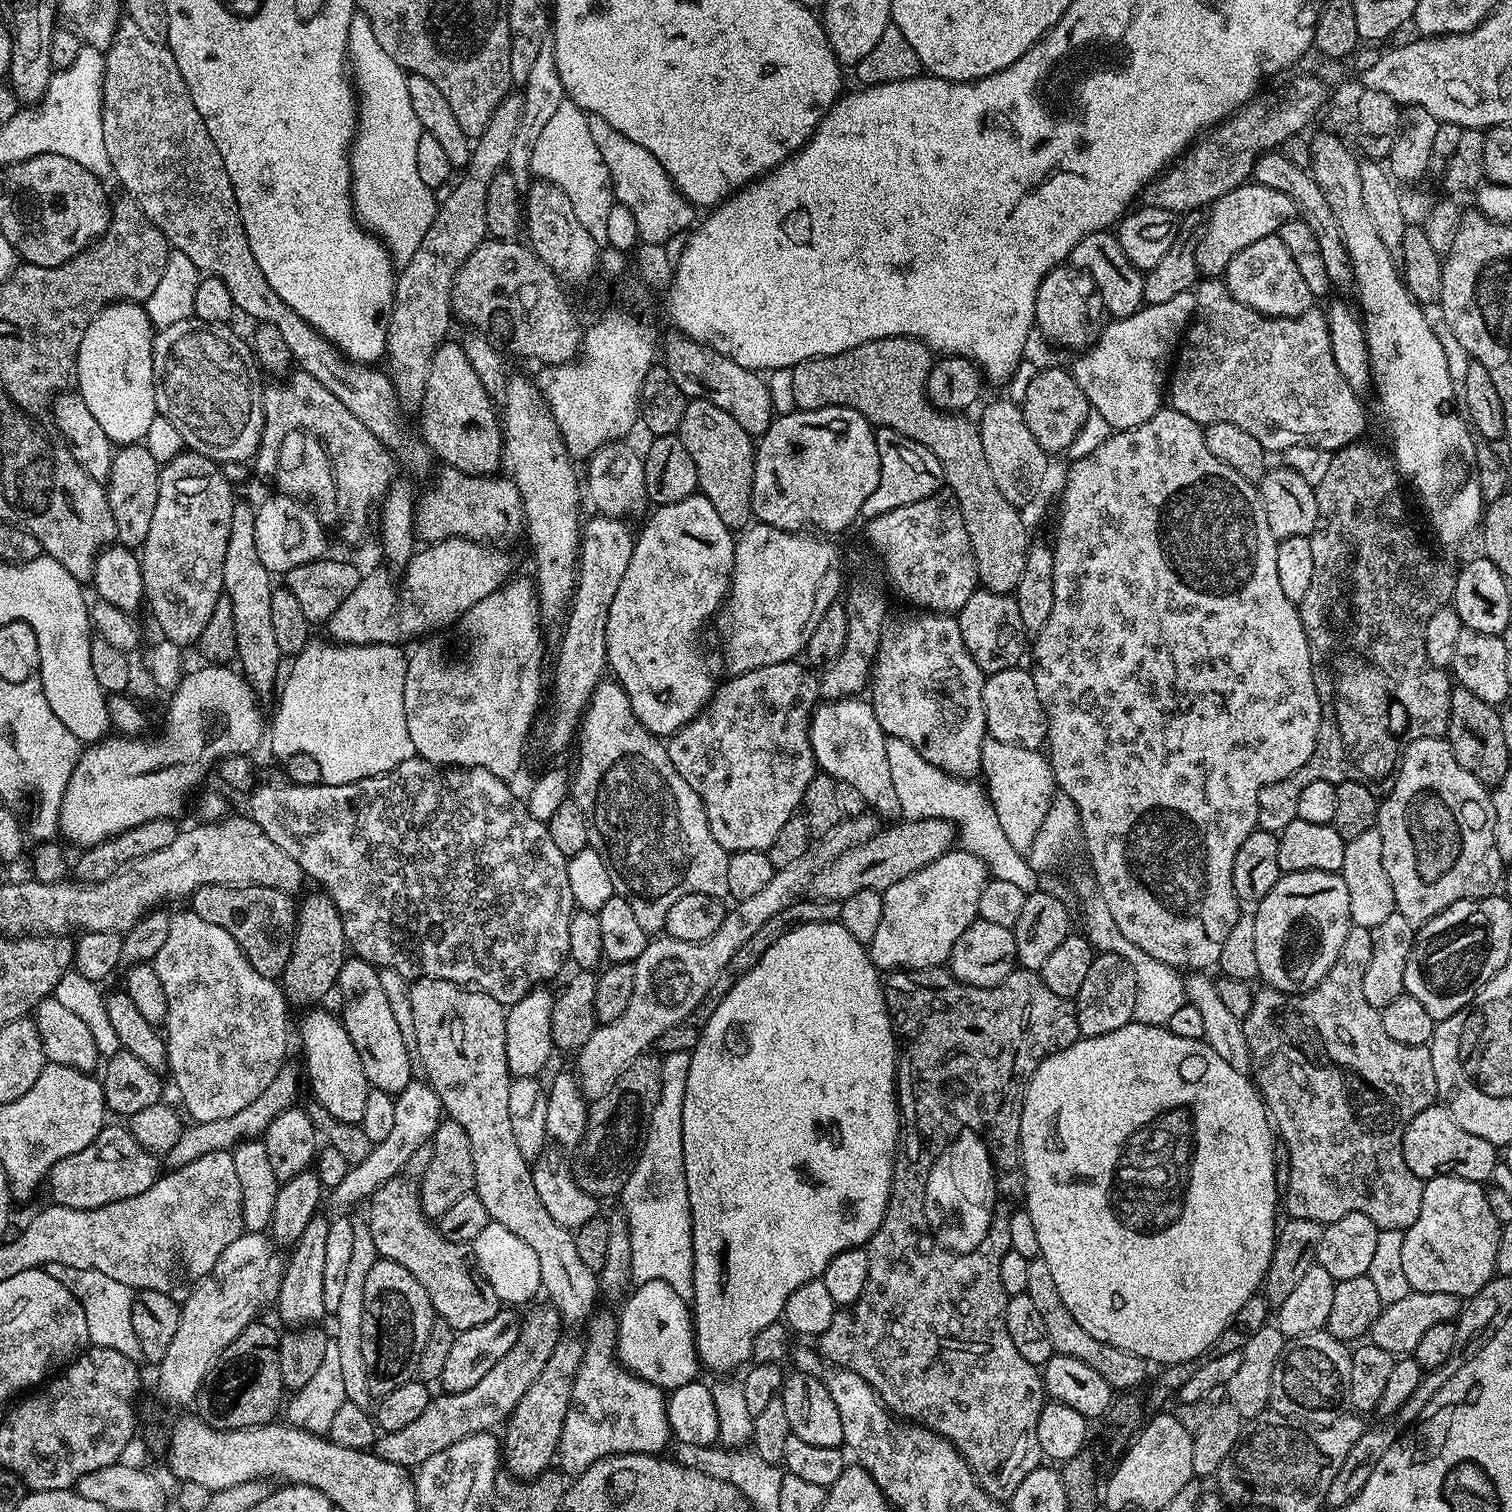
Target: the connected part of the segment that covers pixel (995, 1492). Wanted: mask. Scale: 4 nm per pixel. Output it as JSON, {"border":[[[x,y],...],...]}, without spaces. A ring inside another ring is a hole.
{"border":[[[940,966],[927,970],[892,970],[883,977],[882,983],[884,986],[884,1001],[888,1007],[888,1016],[892,1020],[892,1030],[896,1034],[896,1043],[898,1045],[896,1088],[898,1108],[902,1115],[903,1124],[902,1154],[897,1155],[896,1163],[892,1166],[892,1189],[888,1195],[888,1205],[884,1211],[884,1217],[878,1226],[878,1230],[868,1239],[866,1245],[866,1253],[868,1256],[868,1277],[866,1278],[866,1286],[862,1290],[862,1294],[854,1301],[854,1303],[841,1307],[839,1310],[833,1312],[830,1326],[826,1326],[824,1333],[818,1337],[818,1344],[820,1344],[818,1352],[827,1363],[829,1360],[830,1363],[836,1364],[832,1366],[835,1366],[837,1369],[857,1372],[869,1386],[876,1389],[877,1396],[880,1397],[881,1401],[883,1401],[893,1413],[896,1411],[900,1416],[909,1416],[909,1418],[912,1419],[912,1422],[915,1422],[917,1425],[931,1428],[937,1436],[942,1436],[944,1439],[952,1441],[953,1448],[963,1456],[965,1465],[970,1469],[975,1483],[979,1485],[984,1495],[990,1496],[994,1500],[1008,1502],[1011,1501],[1014,1490],[1018,1490],[1018,1482],[1022,1482],[1022,1478],[1026,1478],[1026,1474],[1030,1474],[1035,1468],[1041,1467],[1042,1453],[1038,1446],[1038,1414],[1044,1409],[1046,1393],[1044,1390],[1044,1381],[1041,1373],[1038,1371],[1037,1365],[1026,1362],[1026,1358],[1022,1358],[1022,1354],[1018,1354],[1018,1350],[1014,1350],[1014,1342],[1010,1342],[1010,1334],[1006,1330],[1006,1306],[1008,1305],[1009,1297],[1002,1290],[1002,1282],[998,1278],[998,1266],[1000,1265],[1002,1254],[1006,1251],[1006,1241],[1008,1239],[1008,1222],[1007,1219],[1005,1219],[1006,1211],[1004,1212],[1003,1200],[1011,1198],[1012,1187],[1014,1187],[1015,1184],[1017,1187],[1018,1184],[1018,1169],[1021,1167],[1019,1149],[1020,1111],[1024,1105],[1024,1089],[1027,1088],[1028,1080],[1034,1074],[1036,1067],[1038,1067],[1046,1057],[1053,1056],[1056,1052],[1061,1052],[1066,1046],[1070,1046],[1074,1041],[1081,1039],[1080,1031],[1078,1030],[1078,1022],[1076,1021],[1076,1010],[1065,997],[1054,994],[1054,990],[1050,990],[1050,986],[1046,986],[1046,982],[1040,977],[1039,971],[1036,970],[1017,970],[1011,972],[1002,983],[996,984],[992,988],[975,988],[969,984],[963,984],[961,980],[957,980],[956,977],[952,975],[951,971],[945,970]],[[964,1138],[969,1138],[968,1144],[960,1144]],[[950,1194],[952,1194],[952,1198],[960,1200],[962,1204],[982,1204],[984,1200],[990,1200],[990,1206],[988,1207],[988,1224],[979,1228],[975,1235],[973,1235],[976,1236],[973,1240],[968,1240],[968,1236],[970,1236],[969,1228],[962,1226],[961,1224],[956,1224],[956,1219],[954,1217],[948,1216],[948,1212],[944,1212],[944,1208],[940,1208],[940,1204],[936,1204],[930,1199],[930,1196],[944,1196],[944,1198],[946,1198],[946,1196],[950,1196]]]}

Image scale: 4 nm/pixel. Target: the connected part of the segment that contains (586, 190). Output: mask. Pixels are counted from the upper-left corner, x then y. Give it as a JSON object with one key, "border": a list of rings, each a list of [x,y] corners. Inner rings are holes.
{"border":[[[565,98],[558,106],[558,110],[551,115],[550,122],[543,127],[542,134],[539,135],[538,142],[534,145],[533,157],[529,166],[531,175],[537,181],[558,186],[558,190],[562,190],[562,194],[566,194],[566,198],[570,198],[570,206],[574,206],[574,215],[577,216],[578,222],[582,222],[582,226],[586,226],[590,238],[594,238],[596,245],[604,246],[608,243],[606,221],[612,209],[614,197],[610,174],[606,170],[606,162],[602,162],[602,154],[598,151],[598,146],[590,134],[588,118],[589,113],[583,112],[576,103]]]}

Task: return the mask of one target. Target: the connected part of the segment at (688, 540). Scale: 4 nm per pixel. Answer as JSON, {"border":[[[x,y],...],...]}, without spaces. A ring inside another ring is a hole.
{"border":[[[703,494],[687,496],[682,502],[659,505],[655,511],[635,537],[630,566],[626,566],[626,574],[622,574],[622,582],[614,593],[614,602],[610,602],[610,612],[606,614],[606,664],[641,727],[654,737],[671,738],[711,705],[718,688],[712,668],[696,643],[704,623],[719,608],[721,611],[728,599],[737,537]]]}

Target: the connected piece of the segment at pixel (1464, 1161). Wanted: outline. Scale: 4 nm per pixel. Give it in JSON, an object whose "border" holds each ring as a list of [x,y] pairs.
{"border":[[[1433,1106],[1422,1110],[1406,1126],[1402,1138],[1402,1154],[1406,1158],[1408,1169],[1425,1182],[1435,1176],[1457,1176],[1477,1182],[1491,1181],[1492,1171],[1498,1162],[1497,1145],[1486,1142],[1486,1138],[1478,1138],[1478,1134],[1470,1134],[1470,1130],[1462,1130],[1458,1122],[1443,1106]]]}

